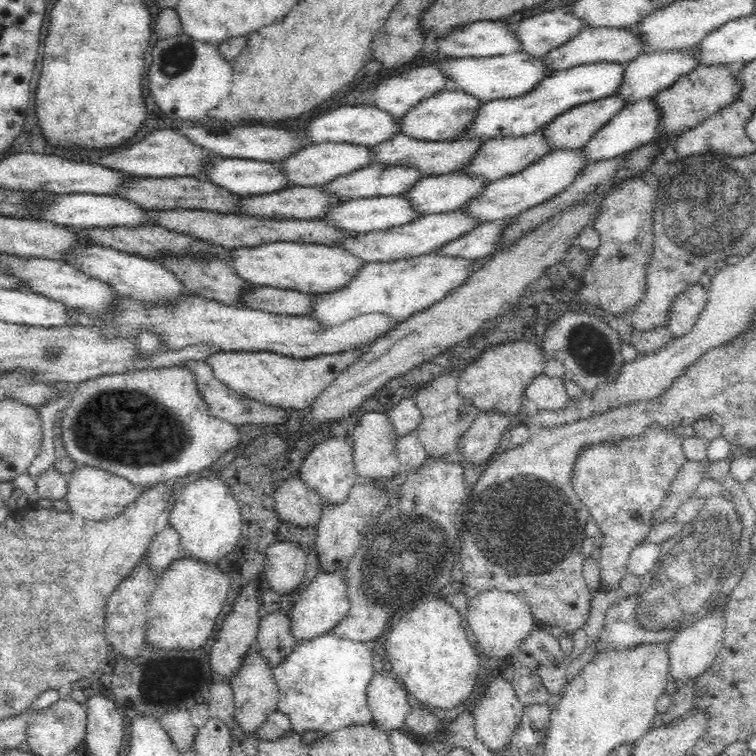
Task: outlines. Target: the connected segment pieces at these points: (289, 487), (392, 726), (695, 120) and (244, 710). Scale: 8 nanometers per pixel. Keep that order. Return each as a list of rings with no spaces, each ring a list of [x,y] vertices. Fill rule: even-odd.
[[[298,474],[284,481],[274,492],[274,516],[296,529],[316,527],[322,512],[322,501],[309,492]]]
[[[388,667],[373,674],[367,686],[367,698],[376,726],[386,732],[406,731],[406,718],[414,704]]]
[[[706,64],[698,65],[673,85],[661,90],[655,98],[661,107],[661,120],[657,134],[680,134],[687,129],[694,128],[699,122],[735,101],[745,88],[740,77],[737,64]]]
[[[256,645],[248,649],[241,664],[241,669],[233,676],[231,690],[234,700],[234,720],[246,734],[258,738],[258,730],[266,724],[270,714],[277,710],[279,702],[279,688],[274,684],[273,669],[266,665],[266,661],[259,656]]]

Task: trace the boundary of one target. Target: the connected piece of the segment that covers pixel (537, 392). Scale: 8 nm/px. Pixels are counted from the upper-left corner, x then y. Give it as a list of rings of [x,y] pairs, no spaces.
[[[542,374],[526,387],[526,399],[537,404],[539,409],[554,412],[566,410],[570,398],[564,389],[564,380]]]

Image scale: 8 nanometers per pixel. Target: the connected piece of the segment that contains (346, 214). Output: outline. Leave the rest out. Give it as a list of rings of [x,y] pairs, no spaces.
[[[405,195],[350,199],[342,201],[337,208],[332,214],[326,214],[324,220],[360,234],[404,226],[426,214],[414,209]]]

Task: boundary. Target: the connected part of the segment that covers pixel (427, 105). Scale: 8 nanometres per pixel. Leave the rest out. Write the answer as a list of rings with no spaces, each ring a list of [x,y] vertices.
[[[450,88],[430,98],[425,98],[401,117],[401,132],[418,140],[432,142],[464,138],[472,130],[473,122],[477,118],[477,110],[482,108],[483,104],[484,102],[473,94],[468,94],[458,88]]]

